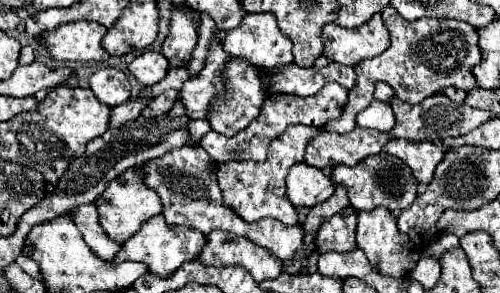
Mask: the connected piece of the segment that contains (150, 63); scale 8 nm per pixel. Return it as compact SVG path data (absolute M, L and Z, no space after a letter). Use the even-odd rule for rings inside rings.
M145 52L141 56L137 56L131 64L129 64L129 72L143 84L143 86L153 86L157 82L161 82L167 74L167 58L159 52Z

